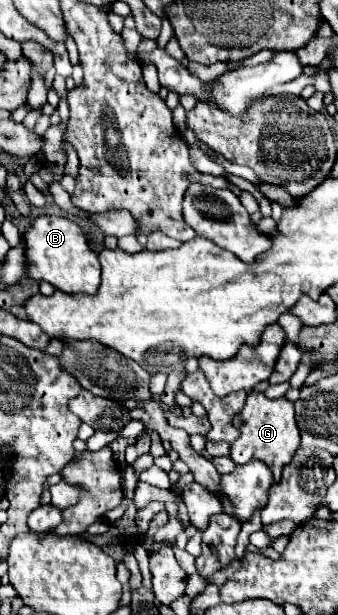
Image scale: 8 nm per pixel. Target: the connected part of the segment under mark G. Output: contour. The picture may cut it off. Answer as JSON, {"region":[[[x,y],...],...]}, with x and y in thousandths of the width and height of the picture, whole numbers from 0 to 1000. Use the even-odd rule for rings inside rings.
{"region":[[[743,636],[731,642],[725,665],[689,681],[689,691],[713,701],[707,714],[683,724],[683,746],[689,753],[737,753],[743,746],[766,746],[796,756],[808,766],[814,785],[831,782],[831,766],[837,759],[861,750],[885,727],[885,698],[873,688],[873,668],[867,655],[849,652],[843,646],[825,649],[790,649],[778,639]]]}

